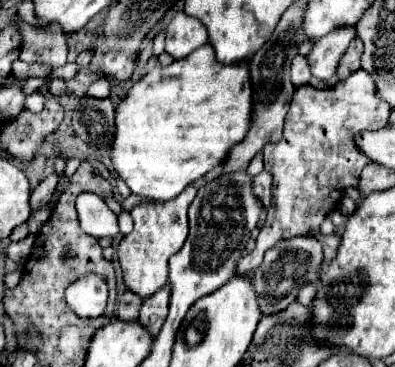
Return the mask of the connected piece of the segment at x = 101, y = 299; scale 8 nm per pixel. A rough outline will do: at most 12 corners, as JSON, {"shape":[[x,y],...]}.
{"shape":[[86,274],[66,288],[80,318],[102,316],[106,280]]}

